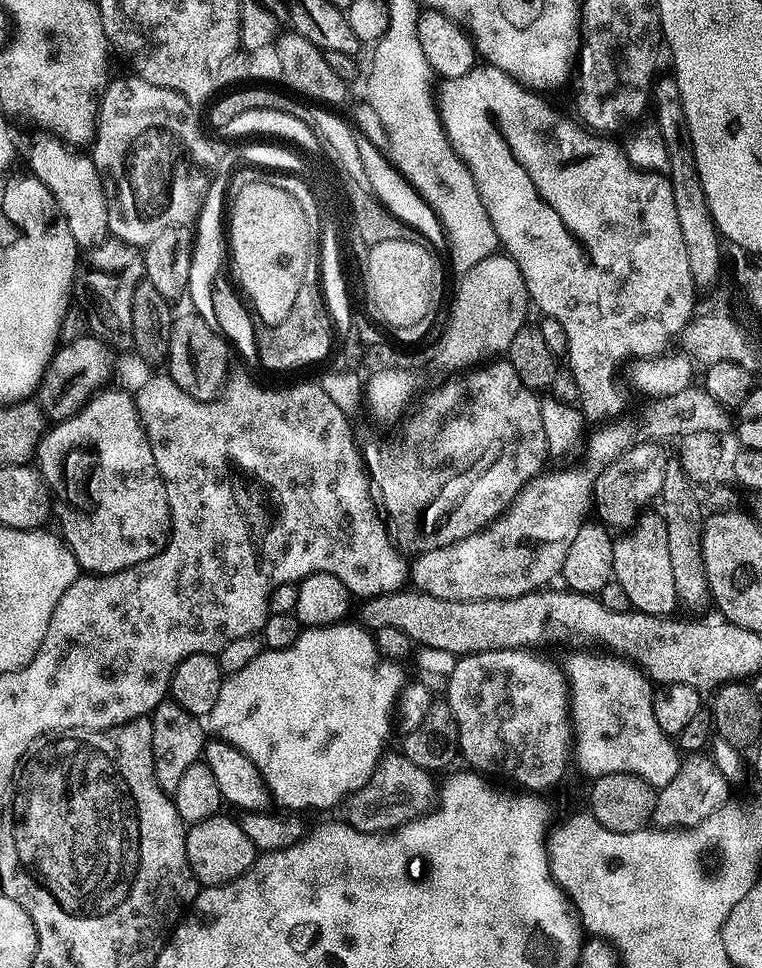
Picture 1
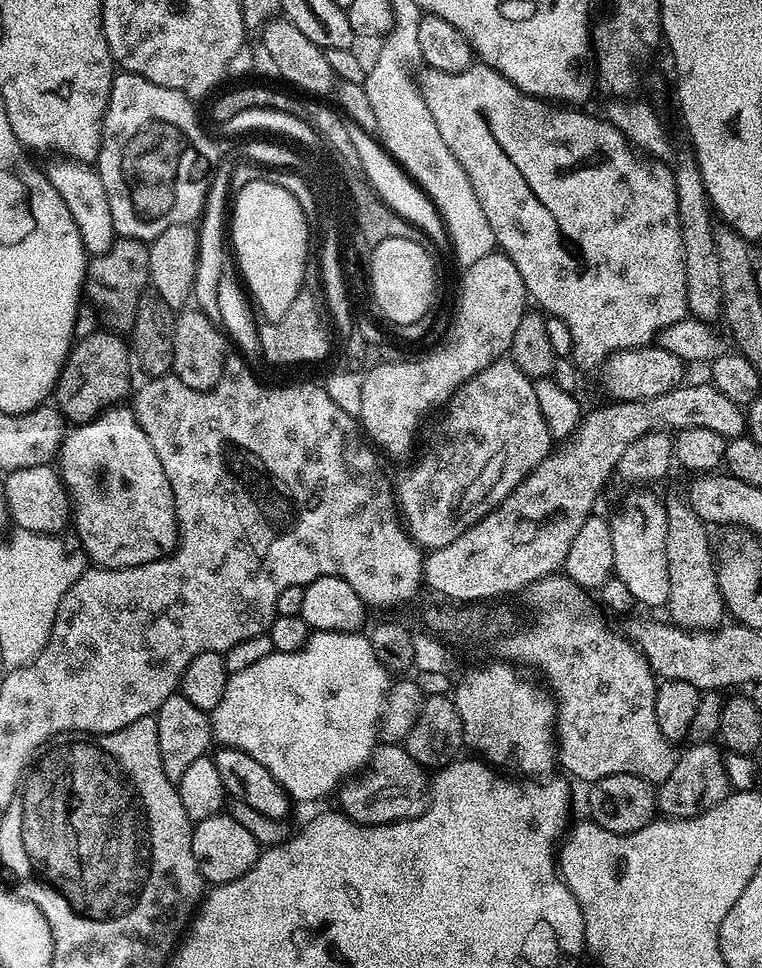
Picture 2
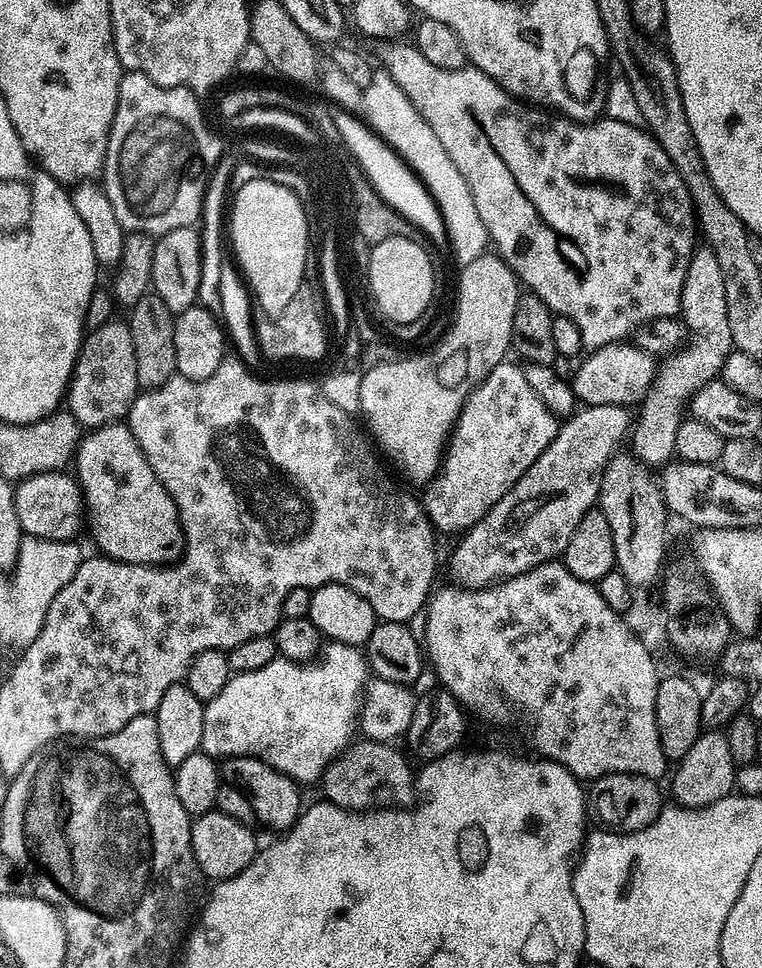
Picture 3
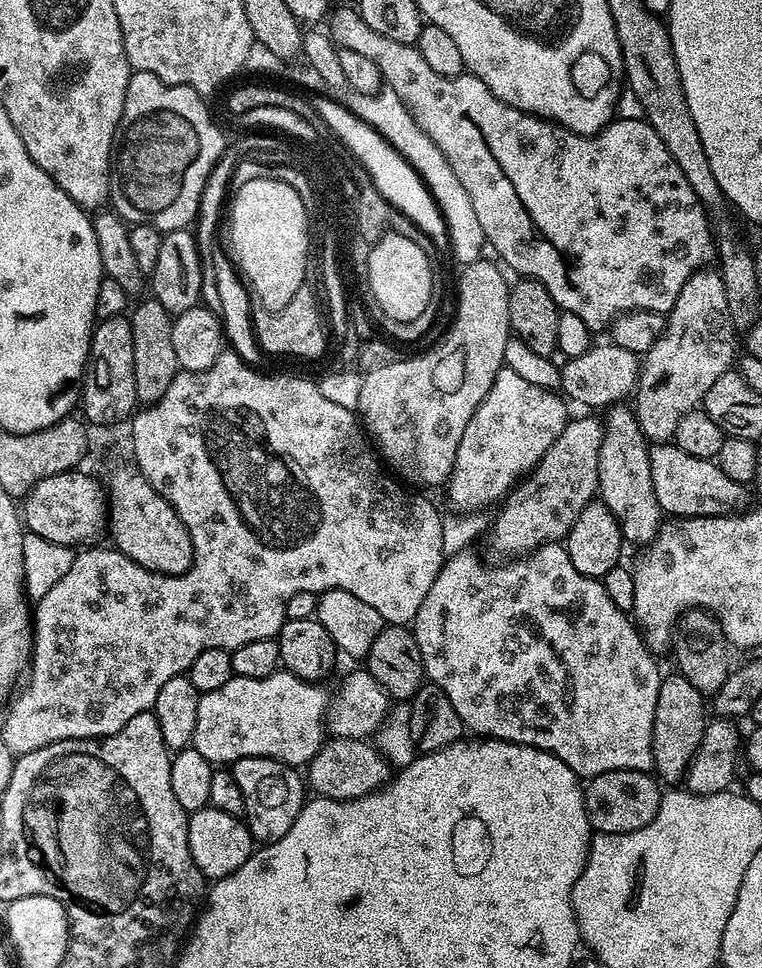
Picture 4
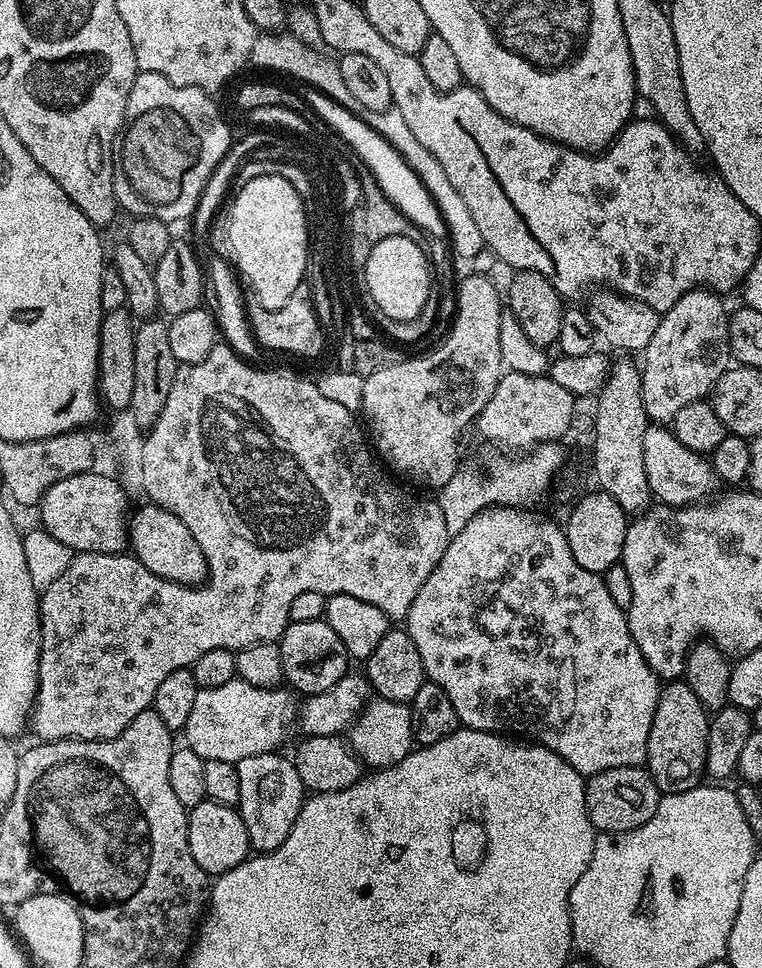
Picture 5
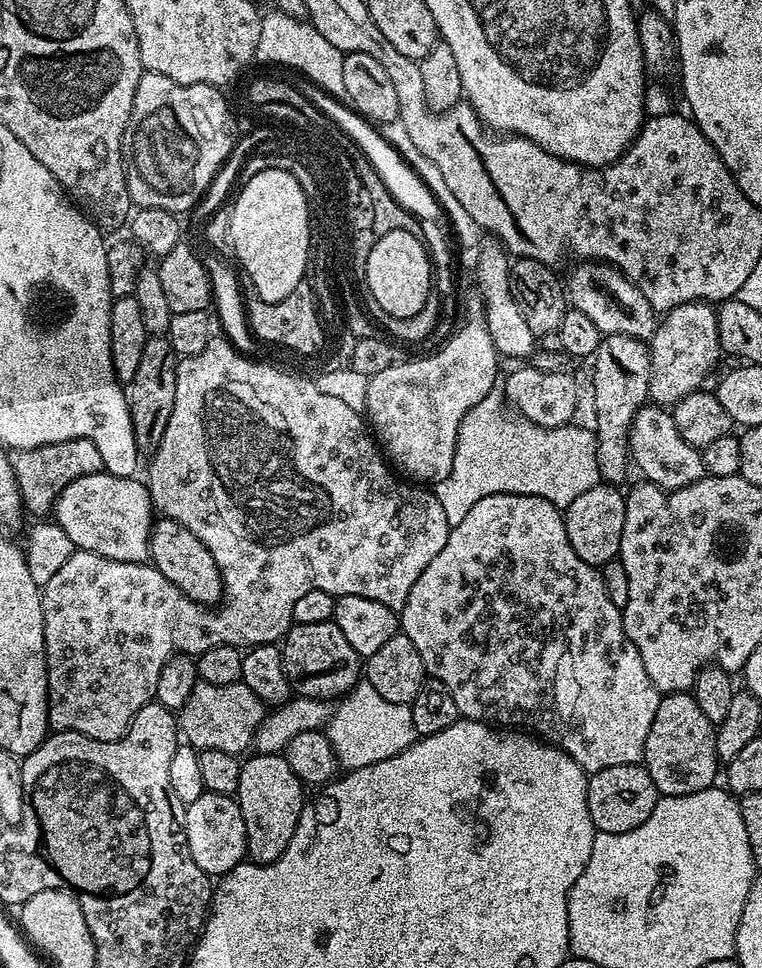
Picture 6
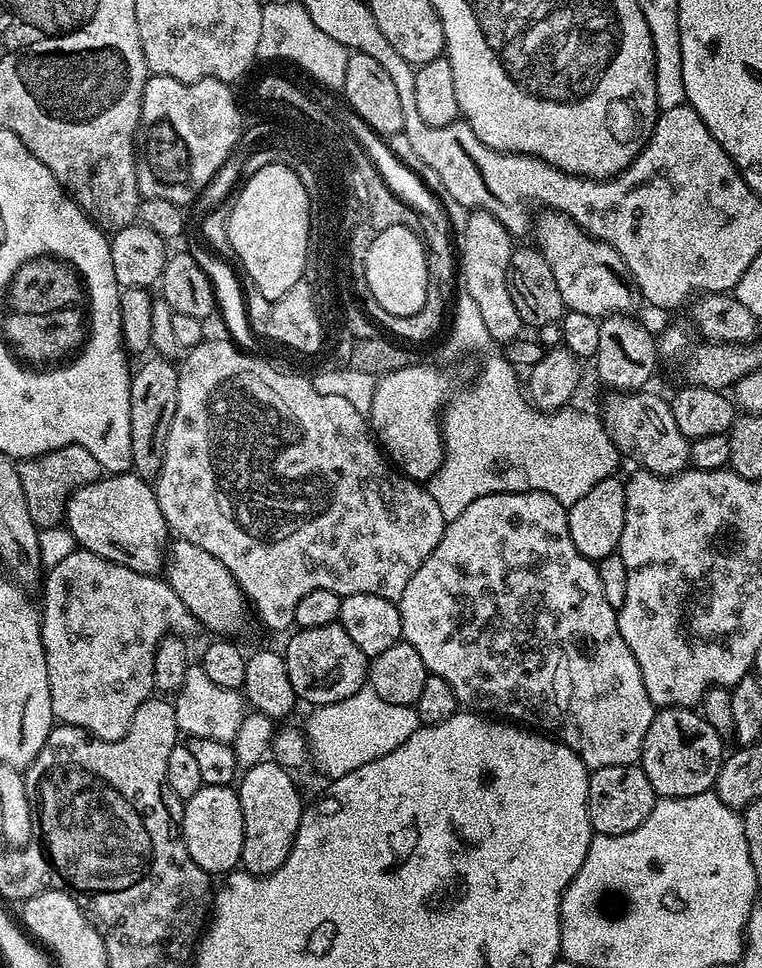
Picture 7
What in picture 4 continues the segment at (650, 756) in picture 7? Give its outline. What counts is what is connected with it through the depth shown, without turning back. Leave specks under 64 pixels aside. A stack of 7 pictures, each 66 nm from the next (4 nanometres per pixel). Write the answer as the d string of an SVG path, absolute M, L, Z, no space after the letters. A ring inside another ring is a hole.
M679 674L665 675L660 682L658 702L654 706L654 730L652 731L652 749L654 750L654 772L665 785L676 786L688 775L690 762L696 757L698 746L702 742L706 715L705 693L694 690L690 682Z

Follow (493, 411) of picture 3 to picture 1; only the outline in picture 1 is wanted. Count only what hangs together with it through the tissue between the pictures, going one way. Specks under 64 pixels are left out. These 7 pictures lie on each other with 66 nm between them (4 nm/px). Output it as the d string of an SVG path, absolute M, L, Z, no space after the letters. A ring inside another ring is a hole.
M500 358L495 362L485 363L483 366L473 367L471 370L457 376L460 376L457 380L448 380L437 392L430 393L417 406L416 413L412 417L409 415L403 421L403 424L405 423L404 433L400 436L400 444L379 444L378 441L372 440L368 445L365 443L362 448L364 463L368 469L370 483L375 495L378 497L379 507L382 509L387 523L394 529L395 543L408 554L419 554L429 552L431 548L450 546L459 540L465 540L470 534L487 528L493 520L497 520L511 506L512 501L516 499L516 495L528 483L541 475L543 468L540 467L543 466L544 460L547 461L549 459L546 430L542 430L541 397L533 389L525 386L522 378L518 378L514 366L509 364L507 359Z

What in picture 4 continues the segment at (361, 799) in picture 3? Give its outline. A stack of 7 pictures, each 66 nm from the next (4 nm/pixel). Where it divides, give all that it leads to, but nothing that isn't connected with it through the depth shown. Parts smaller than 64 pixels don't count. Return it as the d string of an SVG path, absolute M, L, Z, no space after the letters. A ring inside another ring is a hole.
M333 737L325 741L318 754L306 766L306 780L317 795L332 800L353 800L377 792L390 779L390 765L385 756L376 750L375 743L367 739Z

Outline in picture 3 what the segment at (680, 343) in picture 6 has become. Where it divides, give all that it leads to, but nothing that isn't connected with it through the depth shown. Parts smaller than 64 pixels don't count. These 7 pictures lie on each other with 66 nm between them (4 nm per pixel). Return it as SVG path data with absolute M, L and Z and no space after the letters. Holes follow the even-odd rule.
M707 246L697 247L690 258L690 266L686 270L686 282L682 286L679 319L686 333L686 343L659 361L654 382L646 398L638 405L640 416L638 412L630 429L631 455L649 466L655 466L655 464L663 466L676 456L674 437L678 435L678 426L681 420L685 419L686 409L691 405L693 394L702 390L706 382L719 377L726 358L734 350L730 338L730 322L726 315L726 286L722 283L722 269L718 266L718 258L714 250L710 250Z

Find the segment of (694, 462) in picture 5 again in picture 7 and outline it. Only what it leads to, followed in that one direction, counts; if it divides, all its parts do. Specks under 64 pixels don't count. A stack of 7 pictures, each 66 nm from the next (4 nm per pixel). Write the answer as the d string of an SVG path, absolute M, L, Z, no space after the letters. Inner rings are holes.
M637 390L634 392L622 392L613 395L613 400L608 400L604 404L602 419L604 429L608 431L608 436L614 442L616 449L620 451L621 457L630 459L636 463L643 471L653 472L659 476L673 476L683 472L690 464L690 441L687 436L678 430L678 425L674 422L671 403L667 399L655 396L649 390Z

